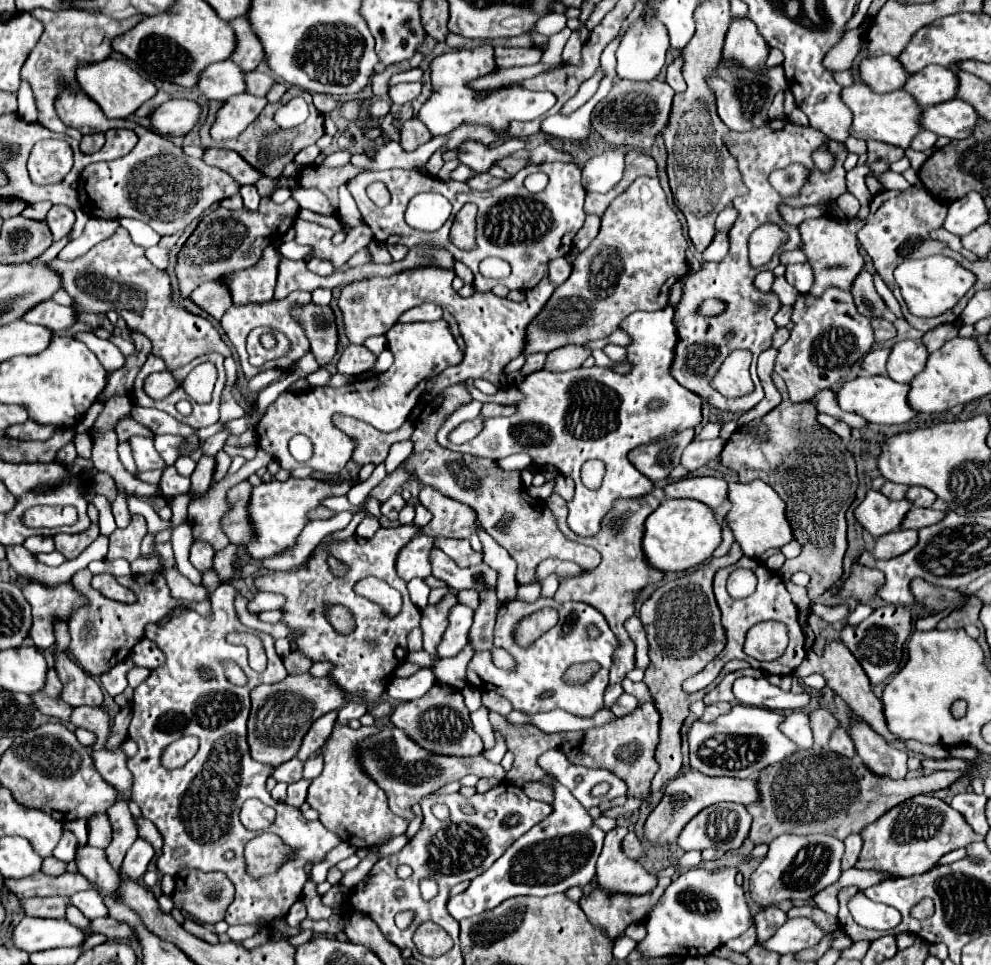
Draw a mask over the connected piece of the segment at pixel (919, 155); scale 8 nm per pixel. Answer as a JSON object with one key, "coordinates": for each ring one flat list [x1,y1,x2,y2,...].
{"coordinates":[[907,149,905,151,905,156,909,159,911,167,916,171,919,171,927,160,927,156,923,152,912,149]]}

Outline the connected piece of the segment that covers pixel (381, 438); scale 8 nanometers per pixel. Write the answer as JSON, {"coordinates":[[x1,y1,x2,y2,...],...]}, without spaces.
{"coordinates":[[335,415,333,425,355,441,355,451,353,451,351,459,359,465,365,465,365,463,379,465,381,461,385,461,389,447,393,443,405,441,413,433,411,419,407,419,397,431,391,431,391,433,381,433,375,427,371,427,369,423,363,423,353,417,345,417,345,415]]}

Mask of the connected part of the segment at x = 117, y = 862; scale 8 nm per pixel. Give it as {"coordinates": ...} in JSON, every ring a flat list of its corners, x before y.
{"coordinates":[[115,801,107,809,107,815,113,827,113,841,105,851,109,863,113,863,113,869,117,871,123,863,125,851,133,845,133,839,137,839,137,823,125,801]]}

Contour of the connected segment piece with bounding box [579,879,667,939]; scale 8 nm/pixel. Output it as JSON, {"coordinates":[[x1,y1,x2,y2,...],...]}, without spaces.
{"coordinates":[[667,879,657,885,657,891,649,895,617,895,617,899,609,899,609,895,601,895,597,887,585,895,579,905,585,911,591,925,599,927,609,939,615,939,623,933,631,923,641,923,647,919,649,911,655,907,659,897,667,887]]}

